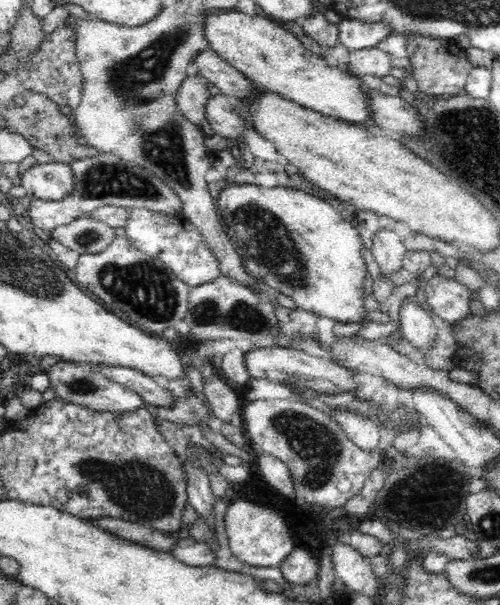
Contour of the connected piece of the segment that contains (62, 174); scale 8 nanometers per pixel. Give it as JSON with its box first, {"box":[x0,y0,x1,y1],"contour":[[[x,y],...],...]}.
{"box":[17,161,74,201],"contour":[[[50,161],[33,165],[22,176],[18,176],[17,182],[25,188],[26,194],[31,199],[56,201],[62,200],[74,190],[74,173],[70,165]]]}

